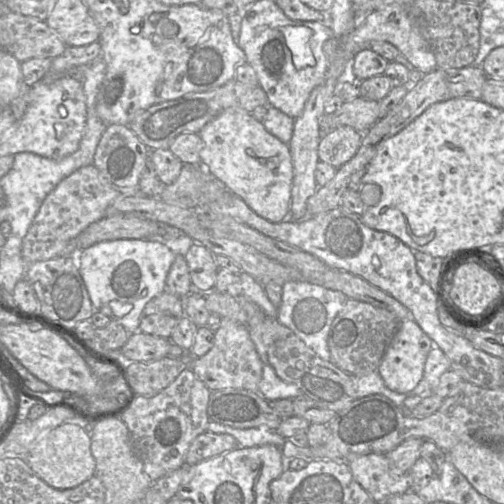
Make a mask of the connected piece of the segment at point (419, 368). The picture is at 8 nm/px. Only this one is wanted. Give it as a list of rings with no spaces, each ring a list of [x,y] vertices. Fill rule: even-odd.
[[[414,319],[400,321],[377,369],[386,387],[400,394],[412,391],[423,378],[425,362],[433,346],[433,341]]]

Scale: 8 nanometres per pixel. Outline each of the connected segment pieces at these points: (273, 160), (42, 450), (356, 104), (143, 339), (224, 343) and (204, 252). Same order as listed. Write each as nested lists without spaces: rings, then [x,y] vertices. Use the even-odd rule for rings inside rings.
[[[236,107],[221,112],[198,135],[203,141],[201,165],[258,216],[272,223],[282,222],[289,213],[293,181],[288,144],[267,132],[251,113]]]
[[[63,423],[56,428],[43,430],[33,442],[33,448],[23,458],[46,484],[61,490],[74,488],[95,475],[96,462],[91,453],[90,433],[76,424]]]
[[[358,97],[343,105],[331,114],[320,118],[320,139],[340,126],[350,126],[360,133],[365,133],[379,120],[379,101],[365,100]]]
[[[138,330],[130,334],[120,349],[125,361],[151,362],[167,356],[170,339],[153,336]]]
[[[221,319],[211,349],[205,355],[193,359],[188,367],[211,391],[235,388],[257,392],[262,378],[262,363],[249,331],[244,325],[229,319]]]
[[[194,242],[184,258],[189,268],[193,290],[200,293],[214,290],[218,271],[214,255],[203,245]]]

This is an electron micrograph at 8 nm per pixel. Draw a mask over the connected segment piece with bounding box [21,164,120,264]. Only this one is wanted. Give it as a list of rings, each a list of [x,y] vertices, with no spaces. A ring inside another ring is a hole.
[[[94,165],[83,166],[60,181],[45,197],[22,241],[21,253],[27,264],[75,252],[75,238],[91,223],[107,214],[110,204],[120,195]]]

